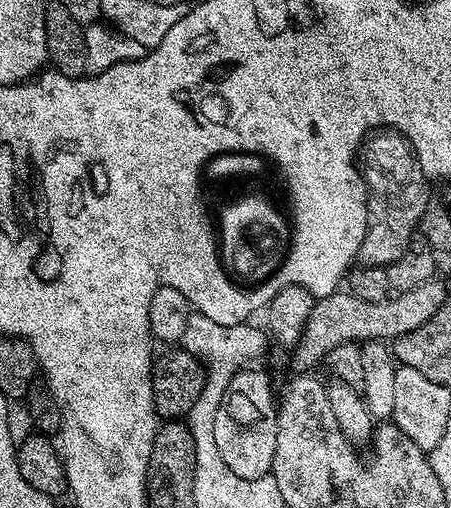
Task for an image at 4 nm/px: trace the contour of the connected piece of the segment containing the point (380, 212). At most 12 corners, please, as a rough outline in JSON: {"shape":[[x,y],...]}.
{"shape":[[396,132],[362,145],[368,228],[357,258],[408,253],[430,183]]}

